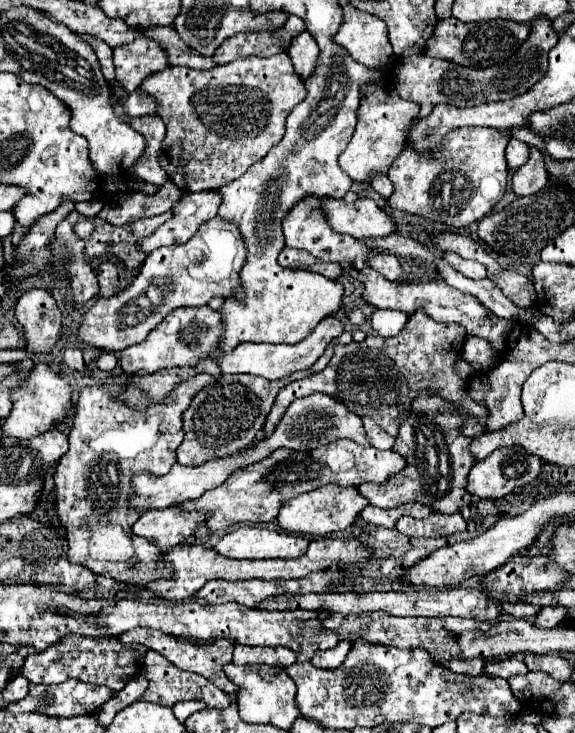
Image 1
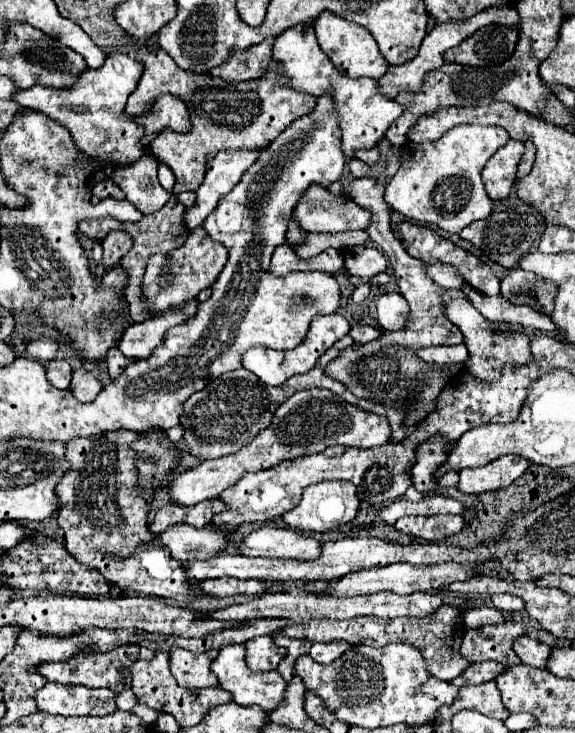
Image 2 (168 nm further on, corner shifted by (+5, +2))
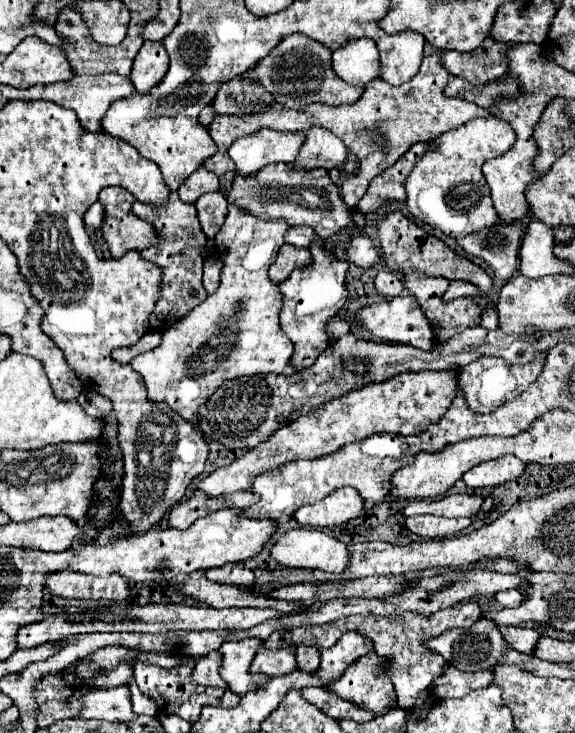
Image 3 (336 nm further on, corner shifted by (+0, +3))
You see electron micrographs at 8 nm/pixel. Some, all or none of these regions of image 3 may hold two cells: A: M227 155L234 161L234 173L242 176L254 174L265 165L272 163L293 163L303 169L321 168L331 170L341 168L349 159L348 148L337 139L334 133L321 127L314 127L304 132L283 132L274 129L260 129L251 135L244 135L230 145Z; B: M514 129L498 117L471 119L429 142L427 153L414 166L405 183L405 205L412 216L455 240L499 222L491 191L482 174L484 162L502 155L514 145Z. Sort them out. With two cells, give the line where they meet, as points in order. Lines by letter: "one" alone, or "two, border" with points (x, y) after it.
A: two, border (304, 132), (303, 142), (293, 162)
B: one

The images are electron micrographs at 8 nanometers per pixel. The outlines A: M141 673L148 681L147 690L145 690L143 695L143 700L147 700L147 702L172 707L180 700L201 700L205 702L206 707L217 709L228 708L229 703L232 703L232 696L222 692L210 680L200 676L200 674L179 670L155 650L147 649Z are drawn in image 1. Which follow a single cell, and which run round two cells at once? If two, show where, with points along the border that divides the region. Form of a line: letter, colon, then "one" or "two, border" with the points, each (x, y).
A: one

